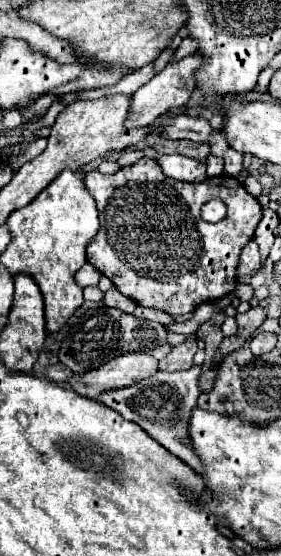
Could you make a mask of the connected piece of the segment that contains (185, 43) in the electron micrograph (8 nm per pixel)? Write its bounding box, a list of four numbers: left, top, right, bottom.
[168,37,198,63]

